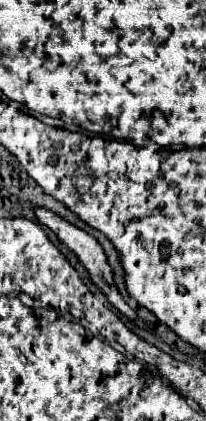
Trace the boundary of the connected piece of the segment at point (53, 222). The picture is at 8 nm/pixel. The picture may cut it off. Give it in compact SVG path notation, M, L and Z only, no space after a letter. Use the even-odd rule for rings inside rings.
M35 207L33 209L39 223L47 225L81 261L81 265L87 269L87 273L91 275L91 281L103 291L103 295L109 299L109 303L113 307L117 307L123 315L127 315L129 319L137 321L135 311L119 297L119 291L113 285L113 273L111 267L107 265L107 257L101 249L101 245L97 243L95 237L91 237L87 231L79 229L77 225L63 221L61 215L45 209L45 207Z

